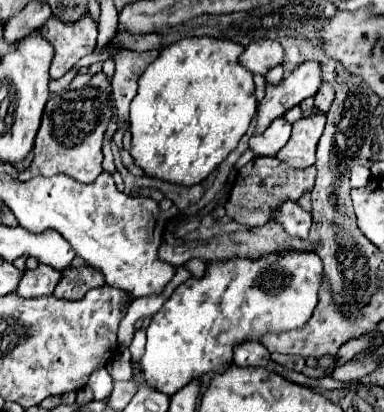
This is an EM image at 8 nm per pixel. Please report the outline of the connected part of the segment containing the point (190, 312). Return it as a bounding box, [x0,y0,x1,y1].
[134,251,322,395]

